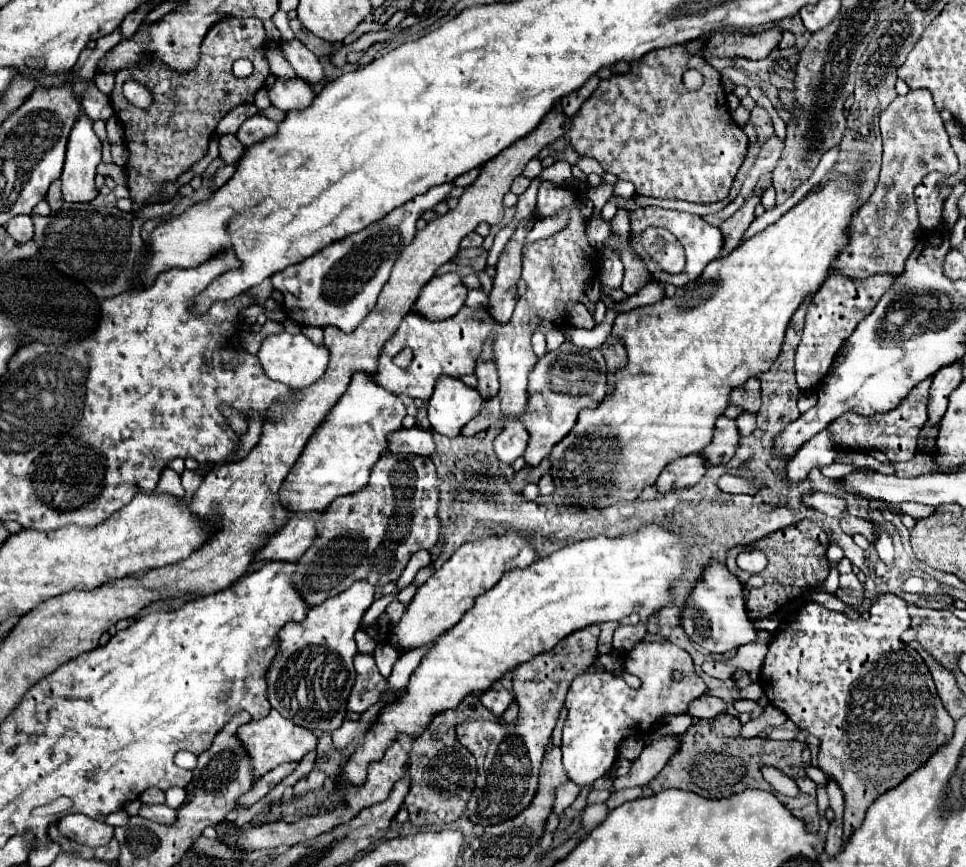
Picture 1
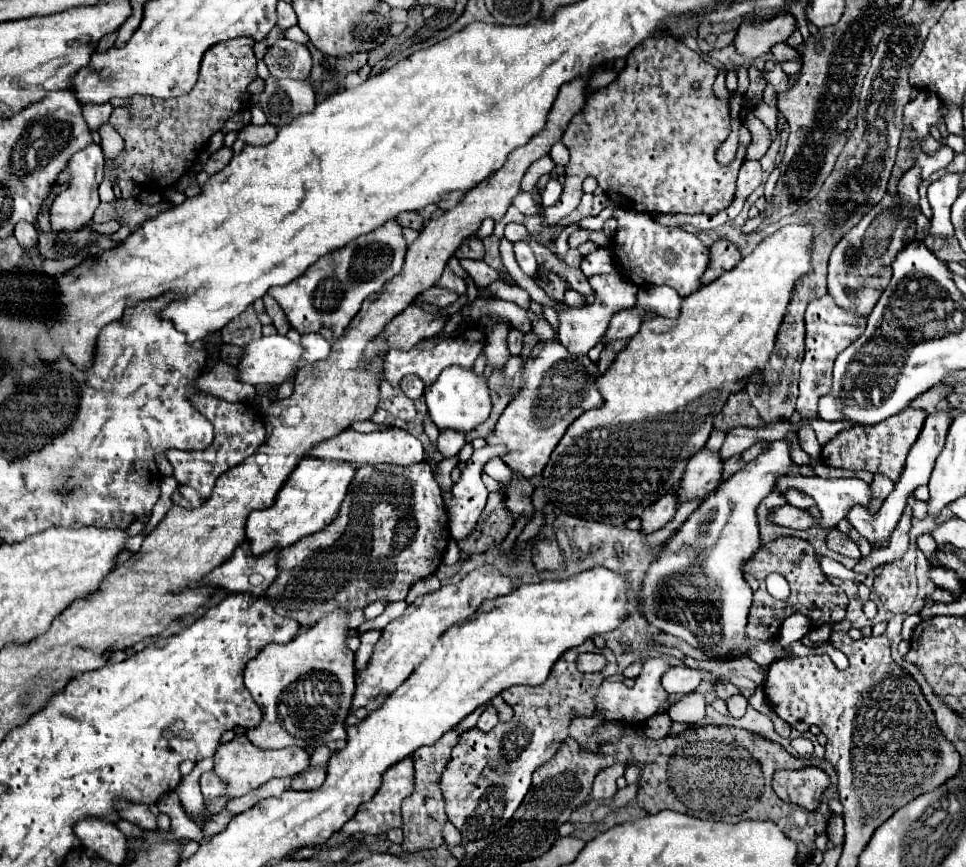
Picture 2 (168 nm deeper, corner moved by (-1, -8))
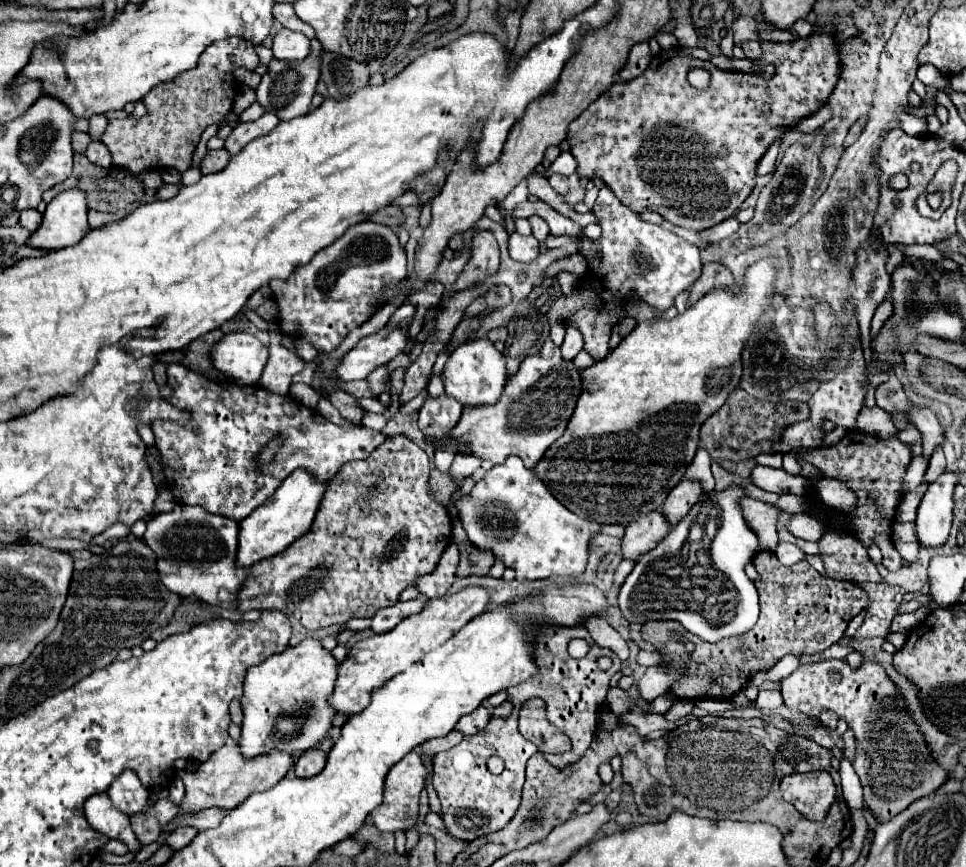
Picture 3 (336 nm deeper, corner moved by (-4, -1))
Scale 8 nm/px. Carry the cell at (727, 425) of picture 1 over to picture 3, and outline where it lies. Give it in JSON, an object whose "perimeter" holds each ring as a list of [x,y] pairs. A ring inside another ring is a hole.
{"perimeter":[[[683,479],[675,489],[671,489],[671,493],[665,499],[665,505],[661,509],[665,513],[665,519],[669,521],[669,525],[679,523],[689,513],[689,509],[699,501],[701,493],[703,493],[701,485],[697,481],[687,481],[687,479]]]}

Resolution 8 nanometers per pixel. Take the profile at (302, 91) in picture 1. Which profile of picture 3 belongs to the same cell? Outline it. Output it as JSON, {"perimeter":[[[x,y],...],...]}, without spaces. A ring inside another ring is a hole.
{"perimeter":[[[311,39],[311,53],[309,53],[309,57],[305,61],[287,63],[287,61],[271,59],[269,65],[267,65],[267,73],[261,77],[261,83],[257,87],[257,101],[269,113],[275,113],[283,121],[305,115],[309,111],[309,107],[311,107],[311,97],[315,95],[315,85],[319,81],[321,53],[323,53],[321,43],[317,39]]]}

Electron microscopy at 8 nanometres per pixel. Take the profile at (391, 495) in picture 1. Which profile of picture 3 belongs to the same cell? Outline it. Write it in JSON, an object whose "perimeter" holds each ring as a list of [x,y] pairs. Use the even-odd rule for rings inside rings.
{"perimeter":[[[389,437],[377,451],[373,451],[365,461],[351,461],[345,463],[337,475],[329,481],[327,489],[325,489],[325,497],[321,499],[321,505],[317,509],[317,515],[313,519],[313,525],[309,527],[309,531],[299,537],[299,541],[293,541],[285,551],[261,559],[251,567],[251,575],[245,579],[245,585],[241,587],[241,597],[237,597],[237,609],[239,611],[251,611],[251,609],[277,609],[289,617],[295,617],[305,629],[317,631],[317,629],[325,629],[329,625],[343,625],[353,617],[373,617],[373,613],[377,613],[377,609],[395,605],[399,599],[399,593],[409,587],[417,577],[431,573],[437,567],[437,561],[441,557],[441,553],[445,551],[445,547],[451,541],[451,519],[447,515],[447,509],[443,505],[439,505],[433,495],[429,493],[429,459],[425,455],[425,451],[415,445],[413,441],[409,441],[407,437]]]}

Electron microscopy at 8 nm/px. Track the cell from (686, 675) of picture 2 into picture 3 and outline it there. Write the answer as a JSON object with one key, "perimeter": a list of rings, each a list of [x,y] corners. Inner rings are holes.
{"perimeter":[[[649,667],[645,671],[645,675],[637,681],[637,691],[639,697],[647,703],[651,703],[653,699],[667,695],[669,687],[673,685],[673,679],[679,679],[681,675],[677,675],[677,671],[669,669],[659,669],[659,667]]]}

